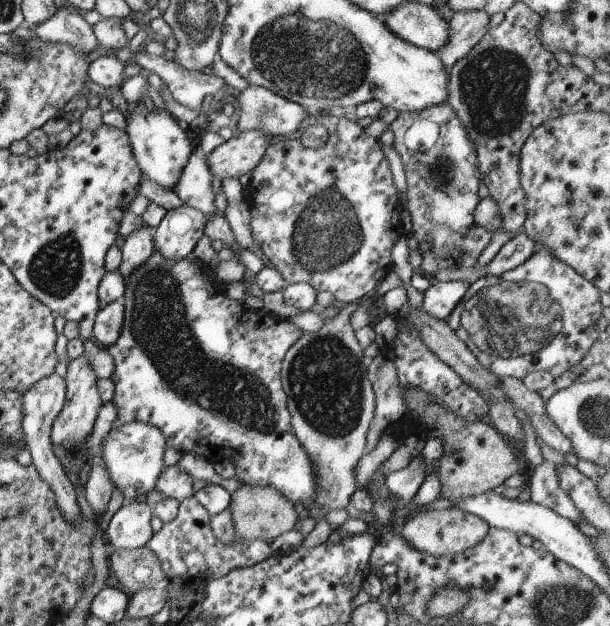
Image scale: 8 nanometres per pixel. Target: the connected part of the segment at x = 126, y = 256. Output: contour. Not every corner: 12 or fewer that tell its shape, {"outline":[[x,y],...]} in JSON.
{"outline":[[143,223],[125,237],[117,268],[124,280],[155,252]]}

